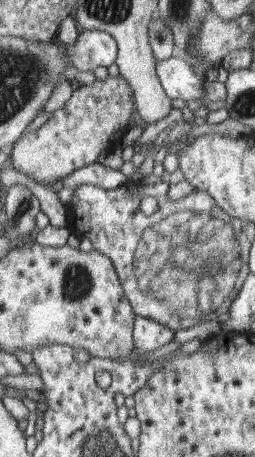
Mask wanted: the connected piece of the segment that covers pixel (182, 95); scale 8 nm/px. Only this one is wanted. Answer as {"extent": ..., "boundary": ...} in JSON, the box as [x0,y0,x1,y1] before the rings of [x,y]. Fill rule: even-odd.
{"extent":[156,56,206,99],"boundary":[[[172,56],[156,63],[157,76],[170,99],[202,99],[206,95],[204,78],[194,72],[192,65],[184,59]]]}

